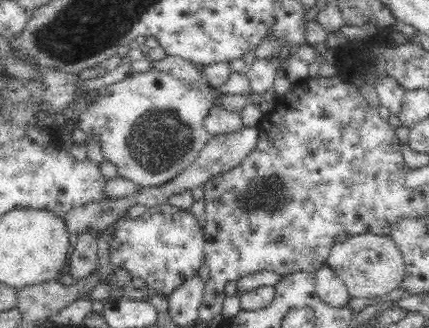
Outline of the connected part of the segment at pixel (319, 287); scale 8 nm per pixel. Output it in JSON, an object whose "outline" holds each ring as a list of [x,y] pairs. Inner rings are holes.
{"outline":[[[329,263],[314,272],[314,289],[325,303],[333,307],[345,306],[350,300],[345,283],[335,274]]]}

